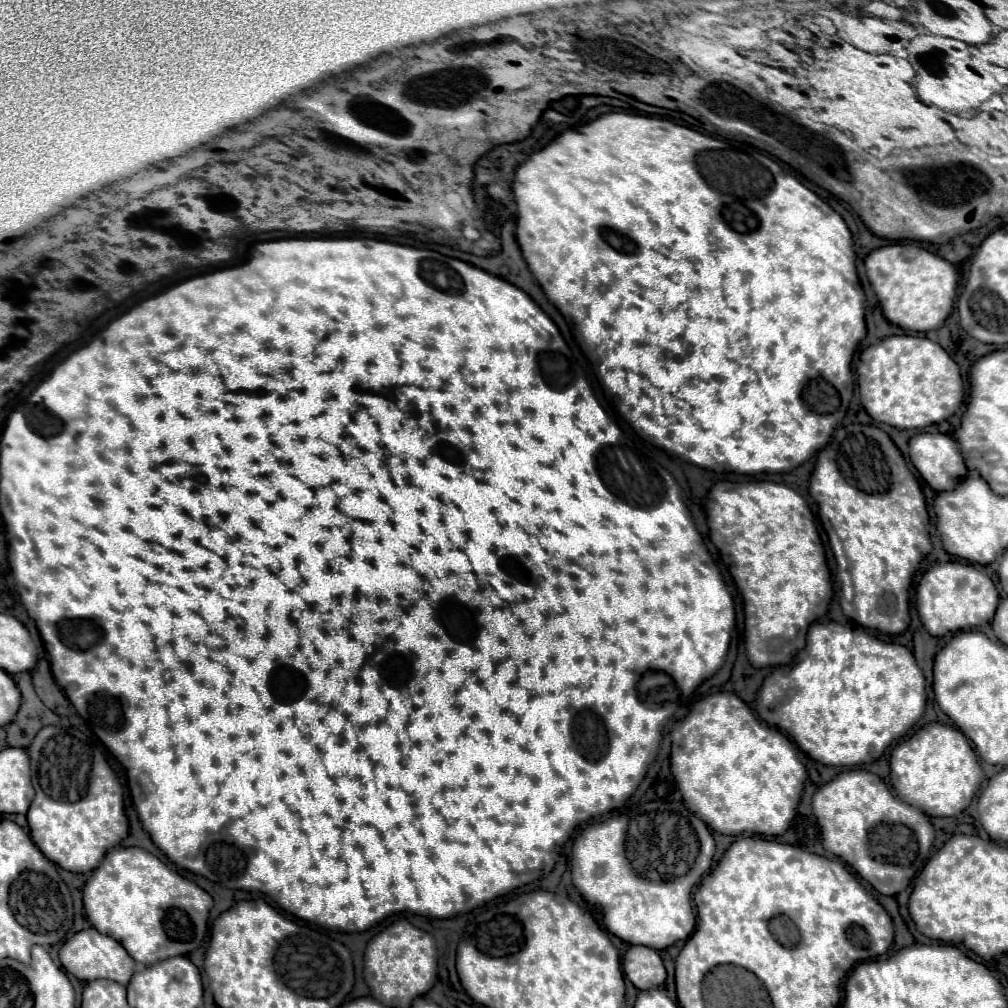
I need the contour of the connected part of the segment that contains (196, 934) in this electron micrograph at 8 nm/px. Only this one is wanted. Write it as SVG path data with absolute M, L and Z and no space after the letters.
M117 847L103 857L103 863L87 879L83 905L87 921L99 933L119 939L137 963L153 965L167 957L189 955L203 943L213 899L149 851Z

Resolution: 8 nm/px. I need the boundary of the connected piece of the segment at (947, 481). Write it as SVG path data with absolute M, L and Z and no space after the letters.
M919 433L911 437L909 459L935 491L951 491L967 475L957 443L943 433Z

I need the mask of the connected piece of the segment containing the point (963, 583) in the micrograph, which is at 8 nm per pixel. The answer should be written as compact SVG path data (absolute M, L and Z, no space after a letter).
M947 561L933 565L917 585L917 611L921 623L925 625L927 633L933 637L941 637L951 631L979 627L985 621L991 621L999 603L999 593L993 581L977 571L969 563L961 561Z

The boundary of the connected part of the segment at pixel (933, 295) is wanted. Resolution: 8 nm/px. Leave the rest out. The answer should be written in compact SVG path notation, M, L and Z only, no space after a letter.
M885 245L871 251L865 271L887 321L909 331L939 329L949 317L958 286L958 270L939 255L915 245Z

